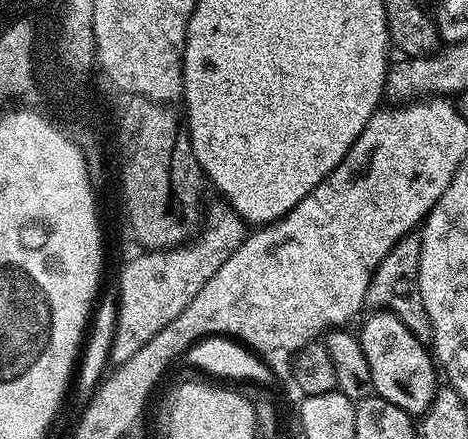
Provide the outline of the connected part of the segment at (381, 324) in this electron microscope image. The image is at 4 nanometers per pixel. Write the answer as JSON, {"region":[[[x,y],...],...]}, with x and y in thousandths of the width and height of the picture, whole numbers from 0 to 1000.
{"region":[[[797,708],[786,718],[771,740],[767,774],[793,836],[799,897],[827,909],[827,918],[844,918],[844,927],[861,927],[861,936],[878,945],[904,945],[921,927],[938,884],[938,841],[910,779],[835,711]]]}

